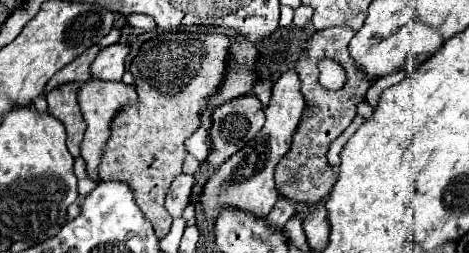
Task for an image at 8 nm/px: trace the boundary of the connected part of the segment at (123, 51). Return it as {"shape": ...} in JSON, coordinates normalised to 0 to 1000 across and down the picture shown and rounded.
{"shape":[[[260,170],[217,186],[192,257],[192,289],[196,289],[192,304],[222,320],[256,320],[264,296],[269,217],[273,217],[273,186]]]}

